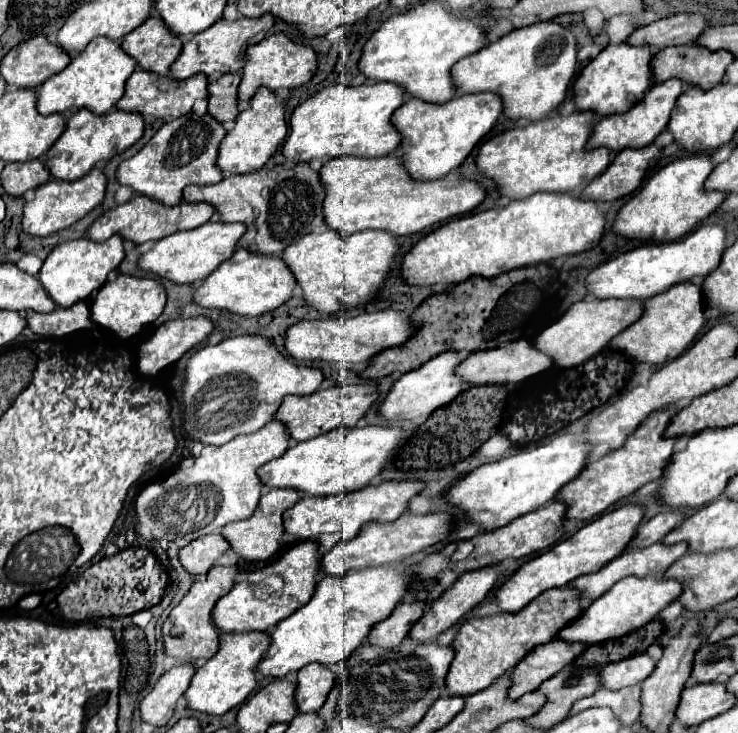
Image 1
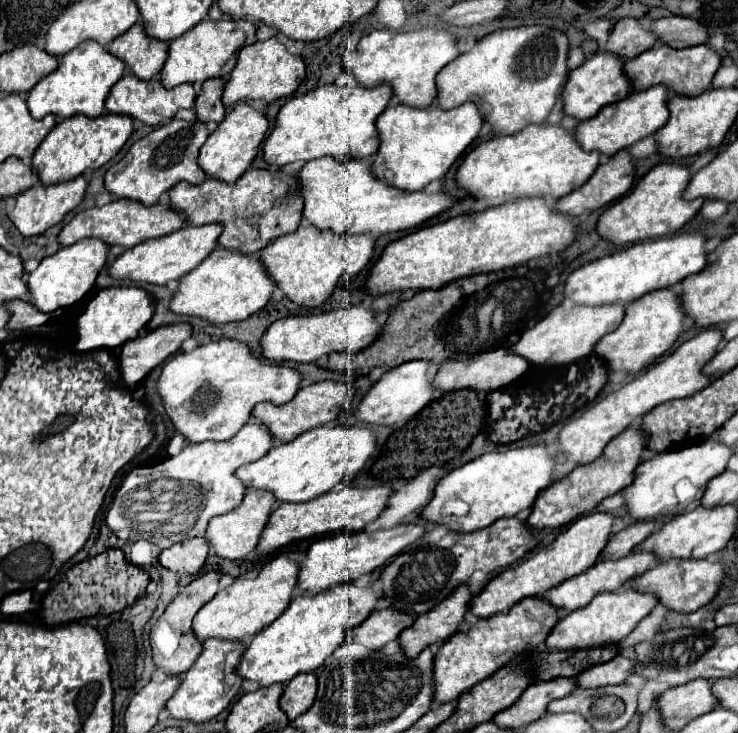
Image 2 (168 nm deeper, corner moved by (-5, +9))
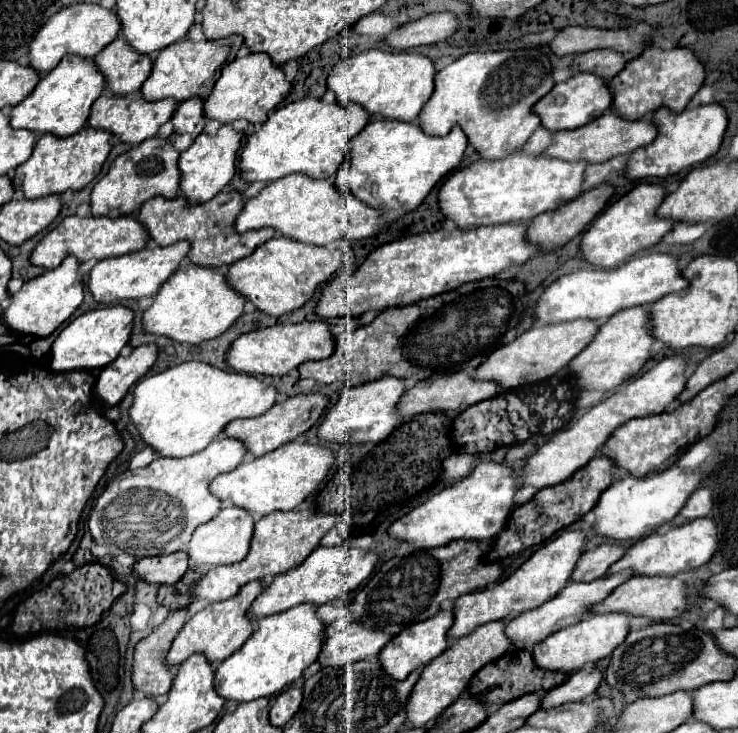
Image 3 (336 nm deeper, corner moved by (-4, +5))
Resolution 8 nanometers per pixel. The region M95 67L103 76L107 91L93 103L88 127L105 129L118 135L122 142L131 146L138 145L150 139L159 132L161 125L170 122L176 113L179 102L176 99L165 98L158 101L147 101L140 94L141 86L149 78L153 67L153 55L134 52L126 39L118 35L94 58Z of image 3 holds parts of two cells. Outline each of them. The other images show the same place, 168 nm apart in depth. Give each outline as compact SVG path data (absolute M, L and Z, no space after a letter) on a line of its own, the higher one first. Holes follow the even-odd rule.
M118 35L95 55L94 64L112 96L132 96L149 78L153 55L134 52L124 36Z
M106 91L93 103L87 126L105 129L107 132L118 135L122 142L134 146L156 136L159 127L170 122L171 117L176 113L177 106L179 102L172 98L147 101L138 92L132 96L112 96L109 91Z

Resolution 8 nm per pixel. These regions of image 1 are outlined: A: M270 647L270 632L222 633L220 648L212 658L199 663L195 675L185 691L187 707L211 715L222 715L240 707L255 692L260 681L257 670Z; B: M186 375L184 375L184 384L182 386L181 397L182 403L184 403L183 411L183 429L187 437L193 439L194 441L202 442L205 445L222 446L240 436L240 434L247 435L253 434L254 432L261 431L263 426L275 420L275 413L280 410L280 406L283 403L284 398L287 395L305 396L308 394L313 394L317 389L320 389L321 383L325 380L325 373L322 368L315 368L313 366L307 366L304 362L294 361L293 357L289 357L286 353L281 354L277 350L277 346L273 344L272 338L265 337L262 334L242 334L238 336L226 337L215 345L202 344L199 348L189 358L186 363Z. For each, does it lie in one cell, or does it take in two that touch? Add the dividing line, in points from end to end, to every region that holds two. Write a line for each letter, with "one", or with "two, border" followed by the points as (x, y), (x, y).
A: one
B: one

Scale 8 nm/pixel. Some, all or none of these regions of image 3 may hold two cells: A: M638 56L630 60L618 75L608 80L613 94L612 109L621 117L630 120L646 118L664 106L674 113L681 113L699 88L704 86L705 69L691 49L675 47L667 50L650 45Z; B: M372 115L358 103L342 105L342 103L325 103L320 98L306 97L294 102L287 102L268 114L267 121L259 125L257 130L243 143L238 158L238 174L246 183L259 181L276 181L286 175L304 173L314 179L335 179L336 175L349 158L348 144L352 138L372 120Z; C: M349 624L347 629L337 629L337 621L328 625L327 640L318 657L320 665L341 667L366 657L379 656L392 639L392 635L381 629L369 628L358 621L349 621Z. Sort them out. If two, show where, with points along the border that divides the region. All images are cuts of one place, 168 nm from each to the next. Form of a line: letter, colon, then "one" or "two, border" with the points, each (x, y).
A: one
B: one
C: one

